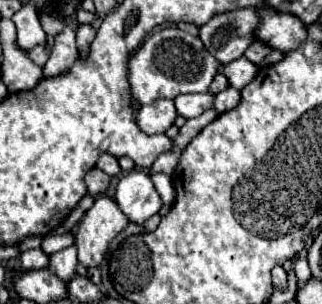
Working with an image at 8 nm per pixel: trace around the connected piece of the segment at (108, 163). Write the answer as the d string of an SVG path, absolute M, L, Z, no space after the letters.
M104 153L100 159L98 159L98 165L96 165L98 169L102 169L104 173L108 173L110 177L114 177L114 175L118 175L122 169L120 169L120 165L118 165L118 159L116 157L112 157L112 155L108 155L108 153Z

